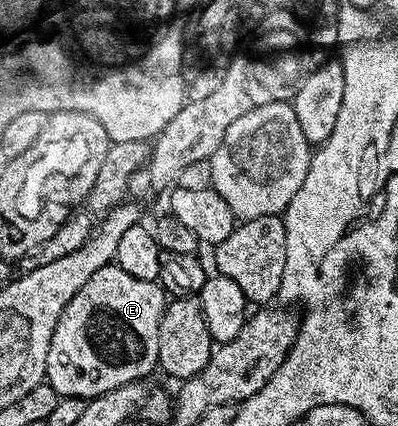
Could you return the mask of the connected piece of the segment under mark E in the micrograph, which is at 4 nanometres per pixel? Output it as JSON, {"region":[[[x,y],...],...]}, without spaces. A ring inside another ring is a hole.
{"region":[[[115,264],[99,268],[83,284],[83,288],[75,292],[59,316],[59,324],[51,336],[50,351],[47,352],[45,382],[55,388],[60,397],[92,400],[120,386],[148,379],[148,374],[158,369],[159,324],[166,305],[167,295],[160,281],[139,280]]]}

